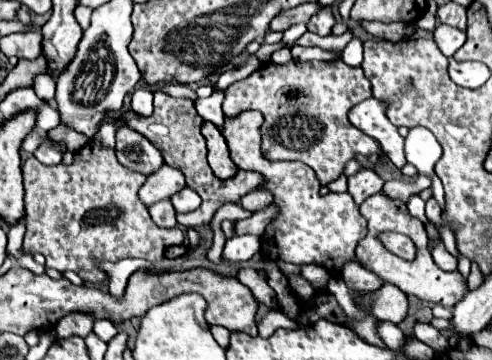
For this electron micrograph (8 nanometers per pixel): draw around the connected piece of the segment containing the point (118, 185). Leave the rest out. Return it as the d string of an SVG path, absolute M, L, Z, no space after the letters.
M88 142L74 154L74 164L44 166L36 158L28 158L22 166L24 172L24 204L26 204L26 236L22 250L28 254L44 254L46 266L58 272L72 270L84 282L98 284L108 278L100 270L100 262L118 262L122 258L146 258L152 262L164 260L164 250L168 246L184 244L184 232L180 228L158 228L154 226L148 208L142 206L138 190L146 180L142 174L126 170L114 156L114 150L100 146L98 142Z

